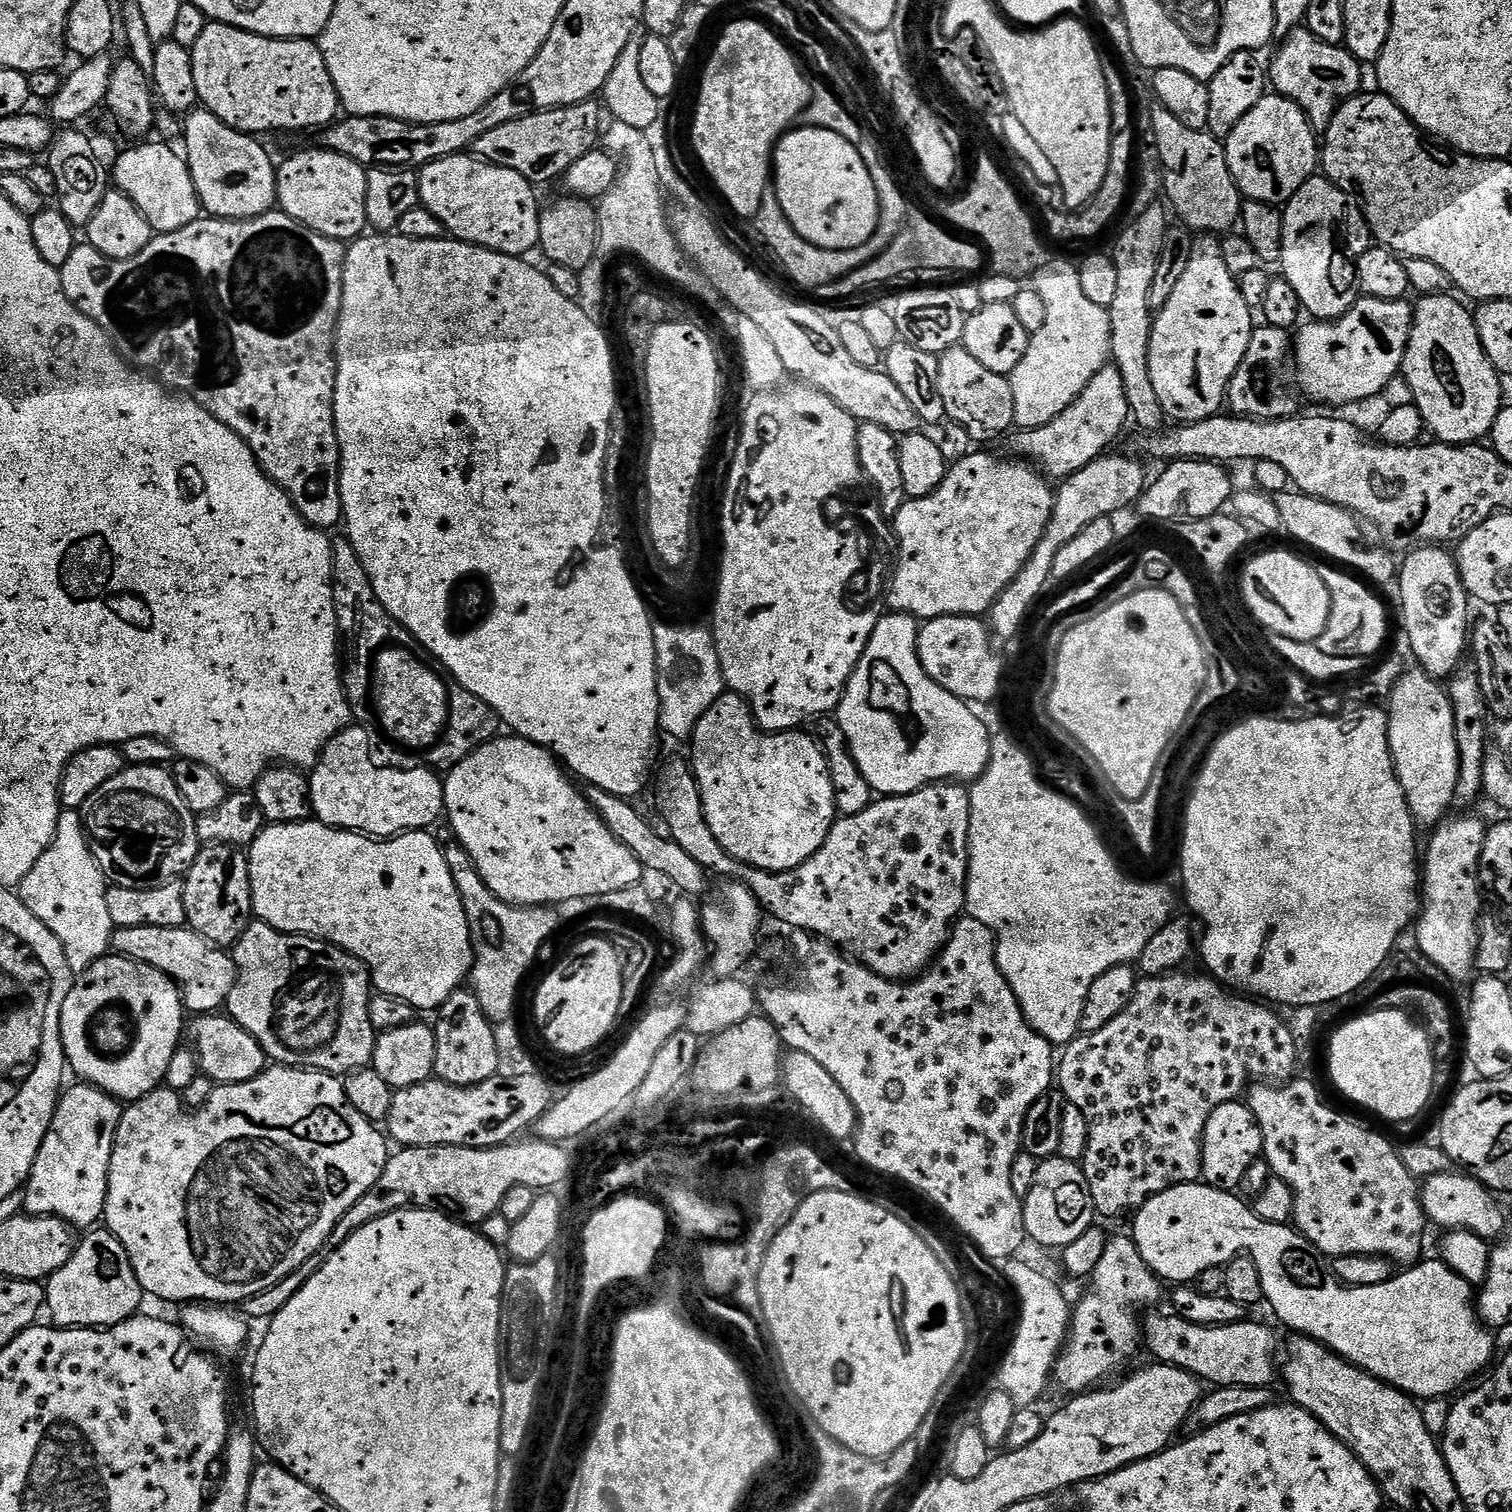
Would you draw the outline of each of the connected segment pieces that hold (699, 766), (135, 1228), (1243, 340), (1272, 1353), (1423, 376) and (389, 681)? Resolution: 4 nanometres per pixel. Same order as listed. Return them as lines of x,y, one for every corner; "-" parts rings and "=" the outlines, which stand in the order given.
725,690
723,694
716,699
714,706
710,706
710,710
706,710
706,714
702,714
698,726
692,731
690,743
692,743
690,763
692,765
692,772
695,774
696,781
700,787
700,793
702,794
702,806
706,814
706,822
710,826
710,830
714,834
716,841
718,841
735,860
740,860
744,864
761,868
767,872
785,872
786,870
794,870
794,866
802,866
802,862
806,862
806,858
810,858
826,842
832,825
835,824
838,819
836,803
834,802
834,782
830,778
828,759
824,756
823,747
821,747
807,731
789,730
786,732
765,732
752,716
752,707
749,706
738,693
=
268,1066
263,1072
259,1072
253,1080
247,1080
241,1084
222,1084
217,1086
210,1094
210,1098
206,1102
206,1106
195,1110
189,1110
184,1107
181,1093
177,1089
161,1086
155,1088
150,1094
146,1094
140,1100
133,1100
120,1113
120,1125
116,1131
116,1140
112,1144
112,1153
110,1154
110,1170
108,1171
108,1197
104,1203
104,1215
102,1217
107,1231
113,1232
118,1238
118,1242
122,1242
122,1246
126,1250
126,1258
130,1258
130,1266
134,1270
134,1274
140,1283
140,1289
149,1297
157,1296
160,1300
188,1300
184,1302
207,1302
212,1306
236,1306
241,1302
249,1300
254,1294
258,1294
262,1290
266,1290
270,1286
274,1286
278,1282
282,1282
282,1278
286,1278
286,1274
296,1272
298,1266
302,1266
315,1252
321,1251
327,1245
330,1234
334,1230
334,1226
338,1226
338,1222
342,1218
342,1214
346,1214
346,1210
350,1210
350,1206
354,1206
354,1202
358,1202
358,1198
362,1198
362,1194
366,1194
366,1190
370,1190
370,1186
374,1186
374,1182
378,1182
378,1178
382,1174
382,1170
386,1166
390,1155
389,1141
386,1139
385,1133
380,1132
375,1123
366,1119
362,1114
358,1114
358,1110
354,1110
354,1106
350,1106
350,1098
346,1098
343,1083
333,1073
330,1072
314,1072
306,1068
286,1068
283,1066
=
1200,234
1192,241
1190,262
1174,294
1170,294
1170,302
1155,313
1150,338
1150,379
1154,381
1154,390
1158,394
1158,402
1162,402
1165,417
1176,422
1193,424
1199,420
1209,420
1225,407
1228,387
1242,362
1246,358
1246,346
1250,346
1250,338
1254,327
1253,309
1246,306
1246,298
1242,298
1242,290
1237,277
1226,270
1226,261
1220,249
1221,237
1216,234
=
1152,1310
1143,1317
1142,1338
1145,1347
1149,1348
1155,1361
1186,1369
1197,1379
1205,1383
1210,1382
1209,1385
1213,1387
1236,1385
1262,1388
1273,1383
1271,1380
1274,1376
1274,1366
1276,1364
1276,1336
1273,1330
1264,1324
1243,1320
1232,1323
1228,1327
1206,1327
1187,1322
1179,1314
1170,1312
1170,1315
1168,1315
1160,1313
1160,1310
=
1452,294
1420,296
1414,304
1410,342
1406,346
1402,375
1410,382
1412,399
1420,411
1427,431
1433,432
1441,444
1475,444
1491,433
1494,418
1498,418
1502,407
1500,401
1501,373
1490,362
1480,341
1475,315
1468,312
1467,303
1459,304
=
392,647
381,648
372,661
371,707
376,707
380,732
386,739
412,752
428,752
446,736
449,687
443,675
416,660
414,653

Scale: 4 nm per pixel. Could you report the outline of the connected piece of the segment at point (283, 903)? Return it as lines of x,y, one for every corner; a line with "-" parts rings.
315,818
304,820
300,824
268,824
246,852
255,919
266,921
279,932
290,932
293,936
313,936
316,940
325,940
328,944
349,952
367,966
372,987
379,995
403,998
418,1010
438,1010
455,992
461,991
463,984
460,983
469,979
472,970
472,935
468,929
466,914
462,910
462,902
458,898
458,890
454,886
454,878
450,878
450,866
446,866
441,841
428,835
432,834
399,834
391,837
390,842
370,842
369,837
364,834
346,834
343,828
322,826

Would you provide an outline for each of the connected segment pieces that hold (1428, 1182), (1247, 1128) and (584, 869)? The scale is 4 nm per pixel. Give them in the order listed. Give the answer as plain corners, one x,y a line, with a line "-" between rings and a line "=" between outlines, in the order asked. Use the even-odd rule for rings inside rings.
1449,1170
1437,1176
1427,1177
1422,1184
1424,1212
1440,1230
1464,1228
1485,1238
1499,1237
1505,1231
1504,1212
1496,1205
1497,1197
1485,1188
1475,1176
-
1464,1175
1464,1176
1459,1176
-
1501,1231
1501,1232
1500,1232
-
1500,1232
1500,1233
1499,1233
=
1233,1102
1218,1106
1210,1114
1204,1131
1202,1166
1200,1167
1203,1183
1212,1188
1239,1189
1242,1174
1250,1170
1253,1162
1261,1159
1263,1150
1262,1130
1254,1114
1248,1109
1247,1103
=
515,734
504,735
497,735
495,738
483,741
479,746
476,746
480,748
474,749
469,756
465,755
457,764
451,765
449,772
452,773
449,774
448,780
446,776
443,781
444,812
446,813
446,820
448,816
449,826
452,827
451,835
464,847
466,854
474,862
482,882
486,882
489,890
498,899
505,900
507,904
534,908
537,906
558,906
570,898
610,894
614,890
622,890
641,883
642,877
640,875
645,875
646,872
644,865
638,862
638,858
618,837
610,834
610,830
602,822
602,818
596,813
596,809
588,803
587,795
583,791
579,792
572,785
574,783
573,777
569,775
564,765
552,755
549,749
543,748
541,744
535,744
525,740
523,736

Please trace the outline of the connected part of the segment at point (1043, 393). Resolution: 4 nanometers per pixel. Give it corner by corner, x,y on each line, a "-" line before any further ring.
1056,258
1049,259
1043,268
1035,272
1035,280
1036,296
1044,307
1044,321
1041,322
1037,332
1035,329
1031,333
1026,354
1022,362
1014,366
1010,377
1014,390
1015,427
1020,430
1041,428
1054,418
1058,418
1058,414
1062,414
1062,410
1066,410
1066,406
1070,406
1070,402
1074,402
1074,398
1078,398
1078,394
1086,390
1090,378
1094,378
1098,370
1109,367
1112,355
1108,310
1086,298
1082,290
1080,269
1075,263
1071,264
1068,260
1056,260

